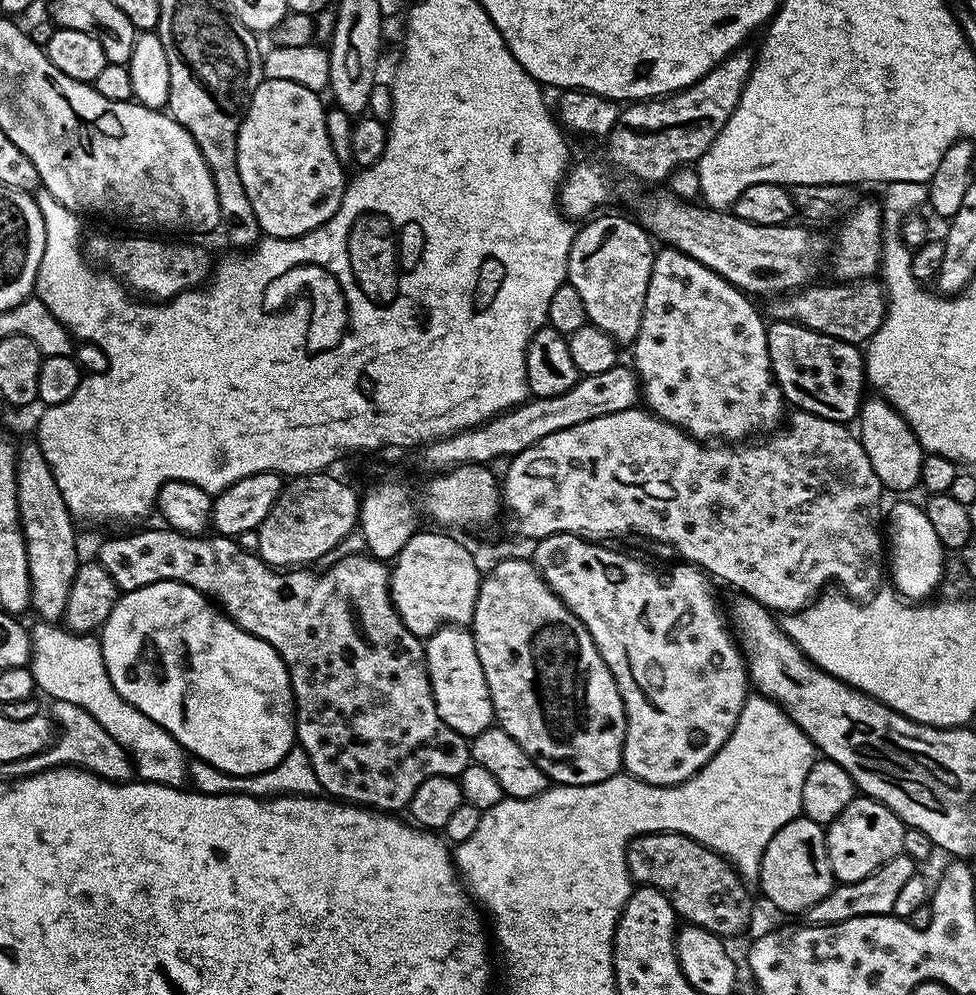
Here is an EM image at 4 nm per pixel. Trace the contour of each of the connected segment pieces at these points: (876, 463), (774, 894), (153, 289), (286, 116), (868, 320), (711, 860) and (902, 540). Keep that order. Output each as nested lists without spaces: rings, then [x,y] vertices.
[[[882,398],[865,399],[860,406],[858,439],[866,450],[866,458],[870,458],[870,466],[874,466],[874,474],[878,474],[881,485],[896,494],[908,494],[912,487],[920,484],[922,462],[926,455],[924,447],[918,442],[914,430],[898,414],[898,410],[887,404]]]
[[[802,814],[786,822],[786,826],[782,826],[782,830],[770,838],[770,846],[766,846],[766,854],[762,854],[758,887],[764,891],[765,898],[780,912],[804,914],[822,902],[833,886],[825,829],[818,822],[807,820]]]
[[[92,236],[89,240],[87,237],[86,256],[93,265],[101,264],[104,267],[101,269],[107,270],[133,293],[149,292],[152,295],[149,297],[160,302],[201,287],[214,272],[214,259],[202,245],[167,244],[148,236]]]
[[[284,80],[260,81],[259,86],[254,90],[254,94],[248,100],[248,106],[244,110],[244,120],[240,123],[238,130],[238,174],[242,174],[242,186],[246,186],[246,195],[250,198],[250,206],[254,206],[254,214],[260,223],[260,231],[264,236],[277,236],[283,240],[290,240],[293,236],[301,236],[326,222],[338,210],[338,206],[344,197],[344,185],[346,175],[344,176],[345,165],[334,154],[330,146],[330,138],[326,134],[326,104],[320,101],[321,97],[317,93],[307,89],[306,86],[299,85],[298,82]]]
[[[876,278],[831,283],[813,283],[803,290],[771,297],[769,304],[772,305],[769,306],[768,312],[766,308],[767,319],[772,322],[800,324],[818,334],[838,338],[847,344],[867,345],[878,330],[878,326],[882,326],[888,309],[888,297],[884,294],[883,283]]]
[[[647,832],[645,836],[636,837],[628,846],[628,873],[637,885],[666,894],[681,921],[702,926],[721,938],[729,938],[735,932],[742,931],[752,916],[752,900],[748,897],[749,885],[744,877],[724,857],[711,852],[698,841],[691,840],[683,832]]]
[[[900,498],[892,508],[892,517],[886,520],[886,540],[890,545],[890,580],[894,585],[895,591],[903,599],[909,602],[924,602],[933,595],[932,591],[940,584],[940,579],[944,576],[944,556],[946,549],[940,544],[938,534],[935,533],[934,526],[930,524],[925,509],[920,504],[911,504],[908,498]]]

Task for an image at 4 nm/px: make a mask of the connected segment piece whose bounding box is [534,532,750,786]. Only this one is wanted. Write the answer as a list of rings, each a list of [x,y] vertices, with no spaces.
[[[563,532],[562,534],[553,534],[553,536],[547,536],[545,540],[535,541],[534,548],[536,548],[536,556],[534,555],[534,563],[540,572],[542,579],[547,582],[548,588],[551,590],[555,596],[558,597],[560,601],[563,602],[571,610],[576,617],[582,622],[582,626],[586,626],[586,630],[590,634],[590,638],[594,642],[594,646],[598,650],[598,654],[606,662],[606,666],[610,670],[610,674],[614,678],[614,682],[618,686],[620,691],[620,697],[624,703],[624,717],[626,718],[626,738],[624,739],[624,763],[622,765],[623,771],[629,776],[638,778],[642,782],[647,784],[653,784],[654,786],[674,786],[675,784],[681,784],[694,776],[698,770],[702,770],[702,766],[706,766],[706,762],[710,762],[710,758],[714,758],[714,754],[718,754],[718,750],[722,747],[724,743],[730,738],[730,734],[734,730],[734,726],[738,722],[738,714],[742,714],[742,706],[744,705],[745,698],[750,694],[750,681],[748,678],[748,665],[745,661],[743,652],[740,651],[739,644],[736,643],[733,633],[730,631],[729,625],[726,623],[725,613],[720,612],[720,604],[716,601],[716,592],[712,589],[712,584],[714,585],[713,577],[709,576],[707,572],[702,568],[696,567],[694,564],[689,564],[687,562],[677,563],[677,568],[673,570],[669,576],[659,576],[652,568],[647,568],[642,561],[636,556],[627,556],[624,552],[619,552],[616,548],[608,548],[612,546],[605,546],[600,542],[593,542],[591,540],[586,540],[582,536],[575,536],[569,532]]]

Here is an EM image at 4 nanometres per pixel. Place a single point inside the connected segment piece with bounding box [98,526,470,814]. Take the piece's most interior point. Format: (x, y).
(365, 712)

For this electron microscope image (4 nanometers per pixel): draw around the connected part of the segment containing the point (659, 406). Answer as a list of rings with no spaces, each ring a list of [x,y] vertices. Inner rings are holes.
[[[664,246],[655,253],[653,270],[650,274],[648,289],[646,290],[645,308],[641,318],[640,332],[630,348],[633,358],[636,359],[634,371],[640,377],[640,391],[647,411],[651,412],[659,420],[665,420],[676,428],[681,428],[689,436],[693,436],[695,440],[701,442],[744,442],[749,438],[759,437],[756,436],[759,432],[771,434],[781,427],[782,421],[786,416],[786,411],[784,412],[786,401],[784,395],[780,392],[780,388],[776,385],[776,377],[772,374],[765,317],[762,315],[761,309],[759,312],[751,303],[755,304],[739,288],[733,286],[729,280],[723,280],[717,272],[702,266],[702,262],[682,254],[676,248]]]

